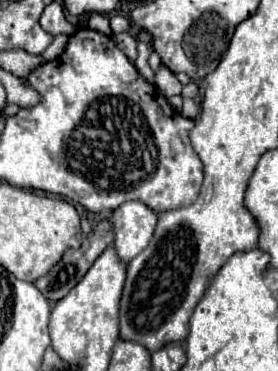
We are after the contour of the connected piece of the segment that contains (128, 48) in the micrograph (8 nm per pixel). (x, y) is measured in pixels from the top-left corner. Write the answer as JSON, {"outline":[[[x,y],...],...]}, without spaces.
{"outline":[[[121,32],[121,34],[111,34],[113,42],[117,44],[117,48],[123,52],[131,62],[137,59],[137,41],[129,36],[129,32]]]}

